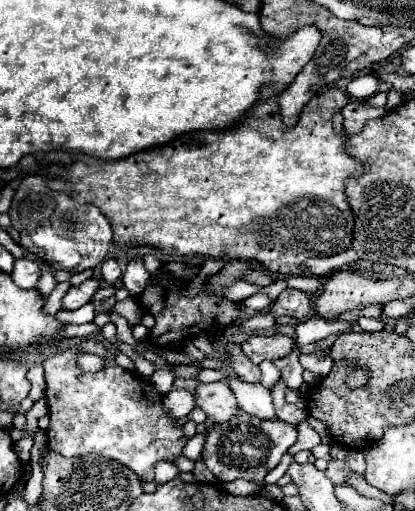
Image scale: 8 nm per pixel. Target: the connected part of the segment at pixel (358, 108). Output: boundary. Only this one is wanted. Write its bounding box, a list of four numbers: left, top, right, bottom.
[342,102,388,136]

